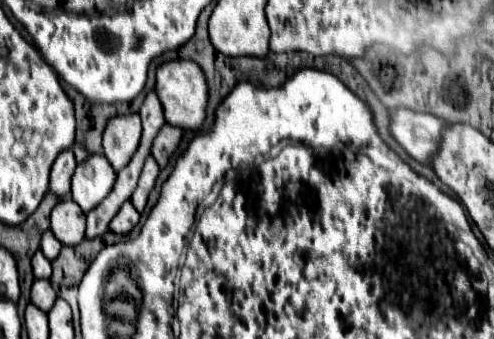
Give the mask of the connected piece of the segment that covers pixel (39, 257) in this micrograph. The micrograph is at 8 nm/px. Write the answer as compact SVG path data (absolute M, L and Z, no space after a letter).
M37 250L31 258L33 262L33 274L35 278L49 278L51 276L51 262L45 258L45 254L41 250Z

